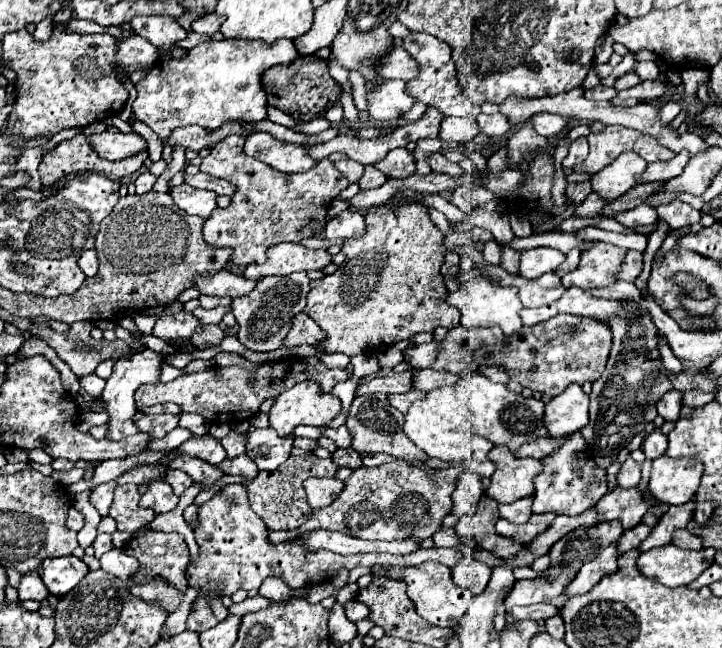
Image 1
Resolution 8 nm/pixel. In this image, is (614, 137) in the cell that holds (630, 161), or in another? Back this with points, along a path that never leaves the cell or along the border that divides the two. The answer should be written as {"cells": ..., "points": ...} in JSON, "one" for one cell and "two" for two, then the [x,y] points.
{"cells":"two","points":[[591,175],[603,170],[606,166],[610,166],[624,152],[637,152],[647,163]]}

